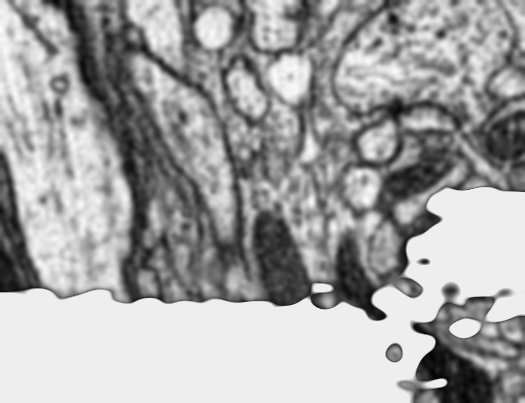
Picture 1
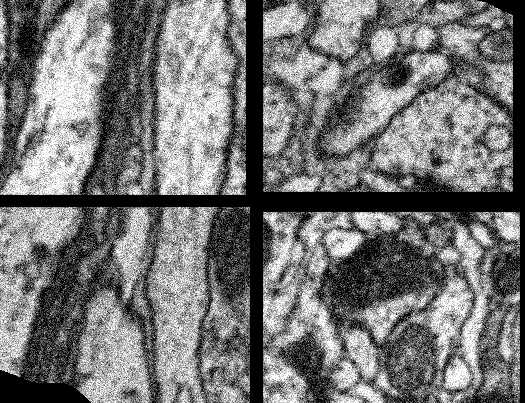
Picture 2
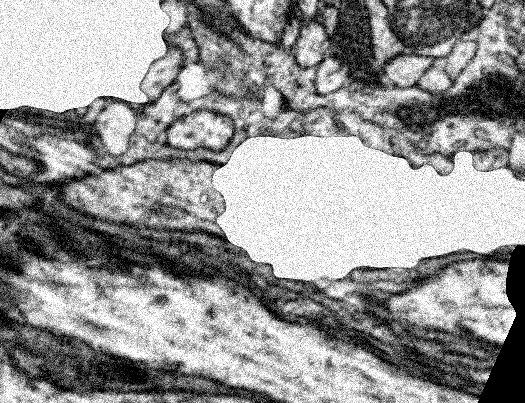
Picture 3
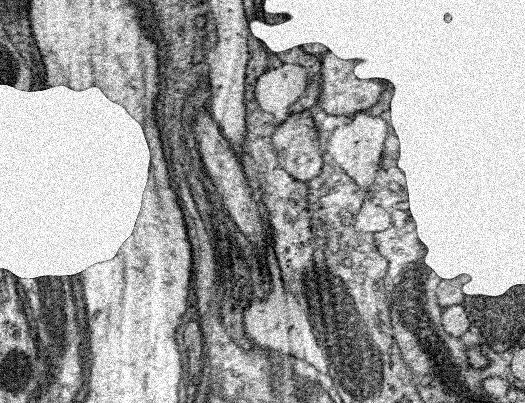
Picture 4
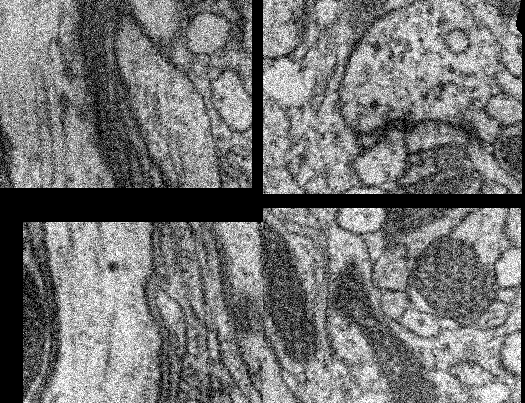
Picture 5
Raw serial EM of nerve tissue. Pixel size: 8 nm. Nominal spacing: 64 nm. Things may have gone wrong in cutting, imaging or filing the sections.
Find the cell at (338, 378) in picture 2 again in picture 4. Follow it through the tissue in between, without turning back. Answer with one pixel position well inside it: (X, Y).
(455, 322)

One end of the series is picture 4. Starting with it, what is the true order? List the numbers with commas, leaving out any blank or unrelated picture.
4, 1, 5, 3, 2

